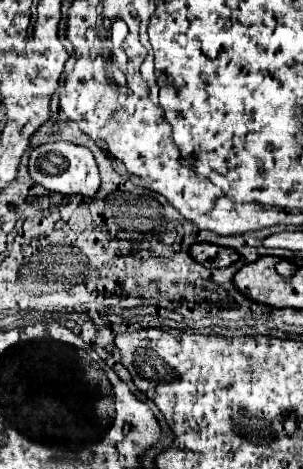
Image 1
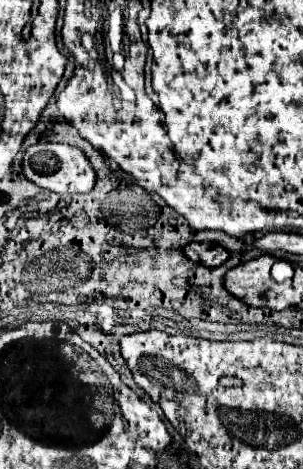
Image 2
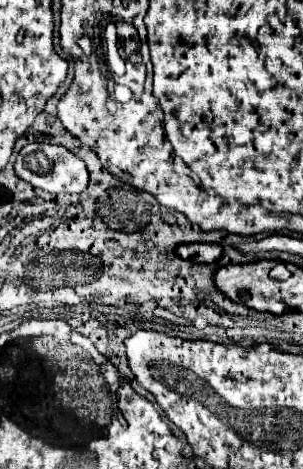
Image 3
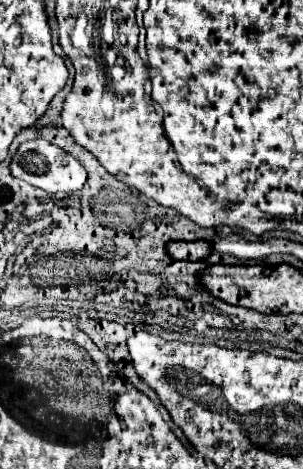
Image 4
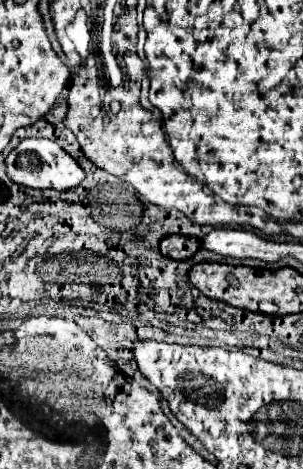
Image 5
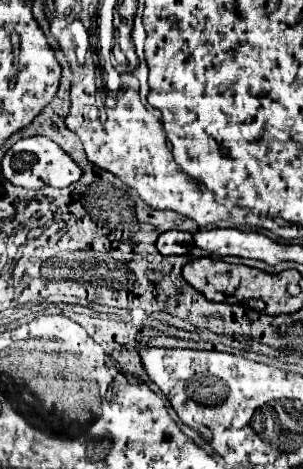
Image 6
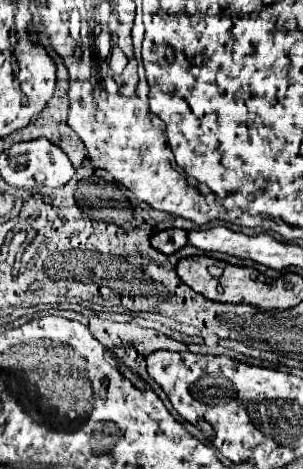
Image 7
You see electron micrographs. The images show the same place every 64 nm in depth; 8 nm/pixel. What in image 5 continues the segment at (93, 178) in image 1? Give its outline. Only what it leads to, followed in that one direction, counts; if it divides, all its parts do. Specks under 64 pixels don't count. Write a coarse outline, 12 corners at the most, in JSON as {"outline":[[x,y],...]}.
{"outline":[[26,138],[6,174],[28,188],[70,190],[78,162],[48,138]]}

